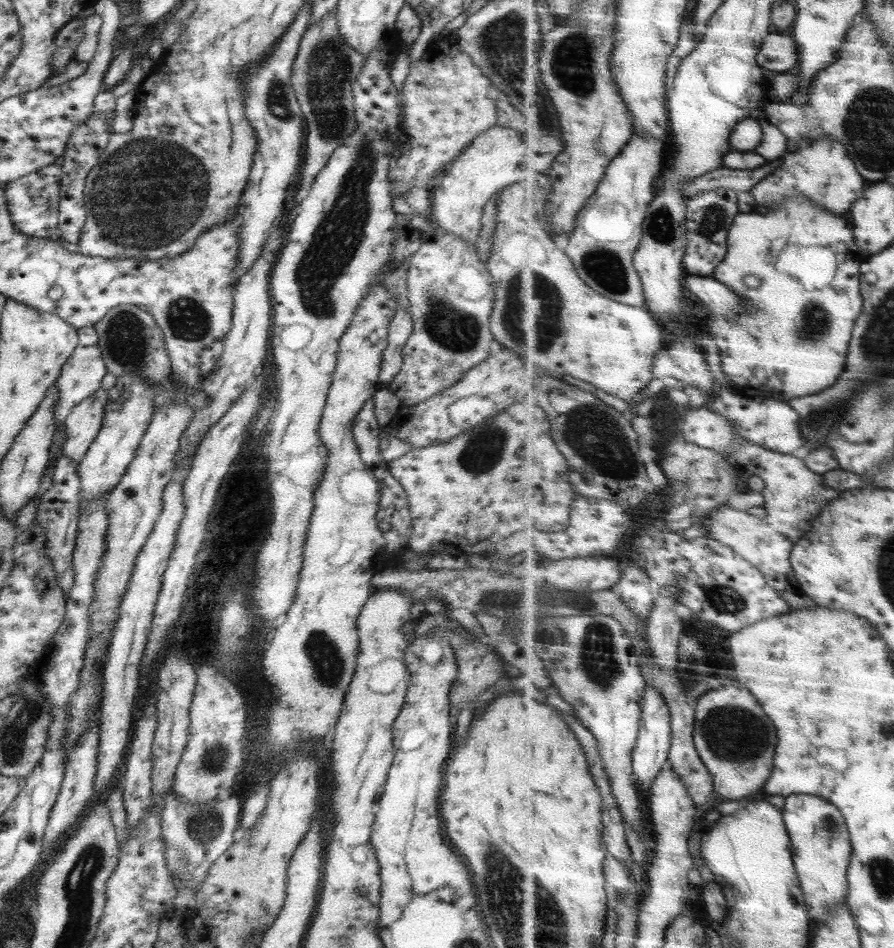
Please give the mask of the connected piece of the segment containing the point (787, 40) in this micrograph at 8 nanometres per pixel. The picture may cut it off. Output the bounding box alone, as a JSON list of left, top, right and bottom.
[758,21,801,73]

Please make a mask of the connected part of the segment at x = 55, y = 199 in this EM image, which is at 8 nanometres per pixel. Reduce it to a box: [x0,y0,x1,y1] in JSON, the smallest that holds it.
[3,162,62,238]

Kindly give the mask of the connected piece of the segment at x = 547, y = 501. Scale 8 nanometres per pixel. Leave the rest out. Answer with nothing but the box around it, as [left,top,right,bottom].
[387,400,582,556]

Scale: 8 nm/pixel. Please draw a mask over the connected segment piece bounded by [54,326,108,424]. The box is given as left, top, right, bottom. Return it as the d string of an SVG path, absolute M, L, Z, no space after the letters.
M93 326L77 329L77 345L70 358L66 360L61 368L60 376L55 385L58 389L57 403L55 404L55 417L59 423L64 422L66 417L72 412L74 405L82 402L88 396L94 394L101 388L102 379L108 374L106 365L101 359L102 351L98 346L98 335Z

